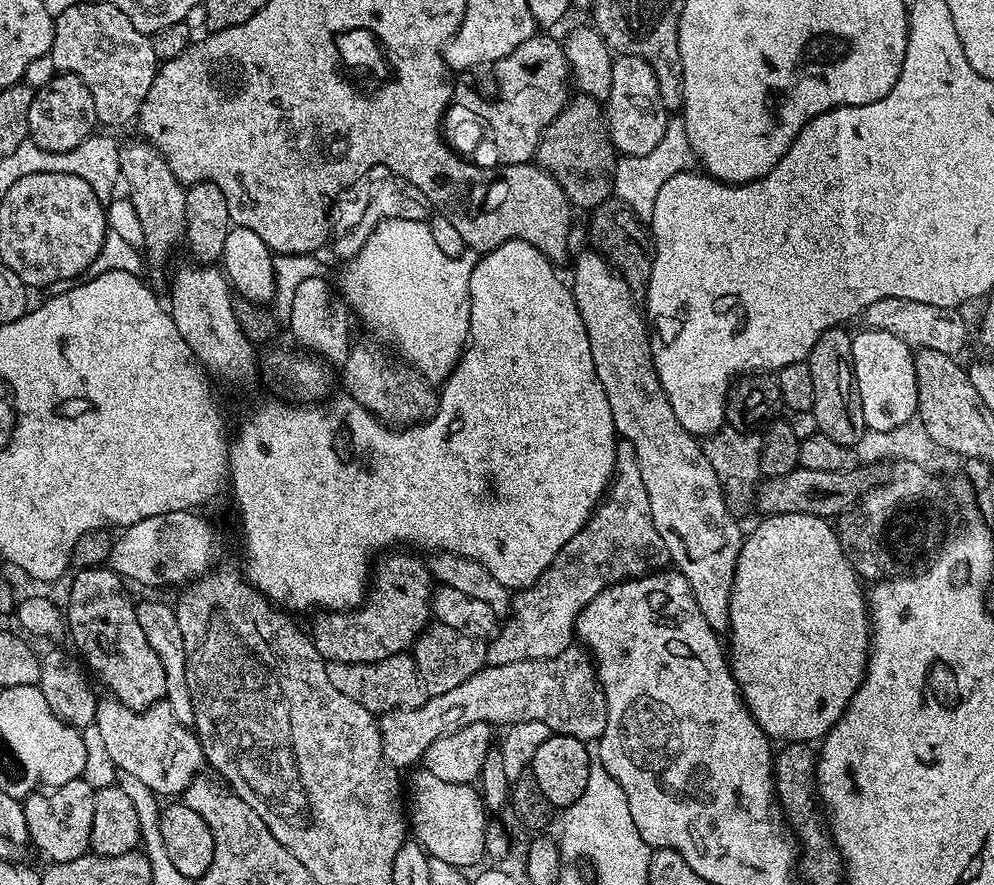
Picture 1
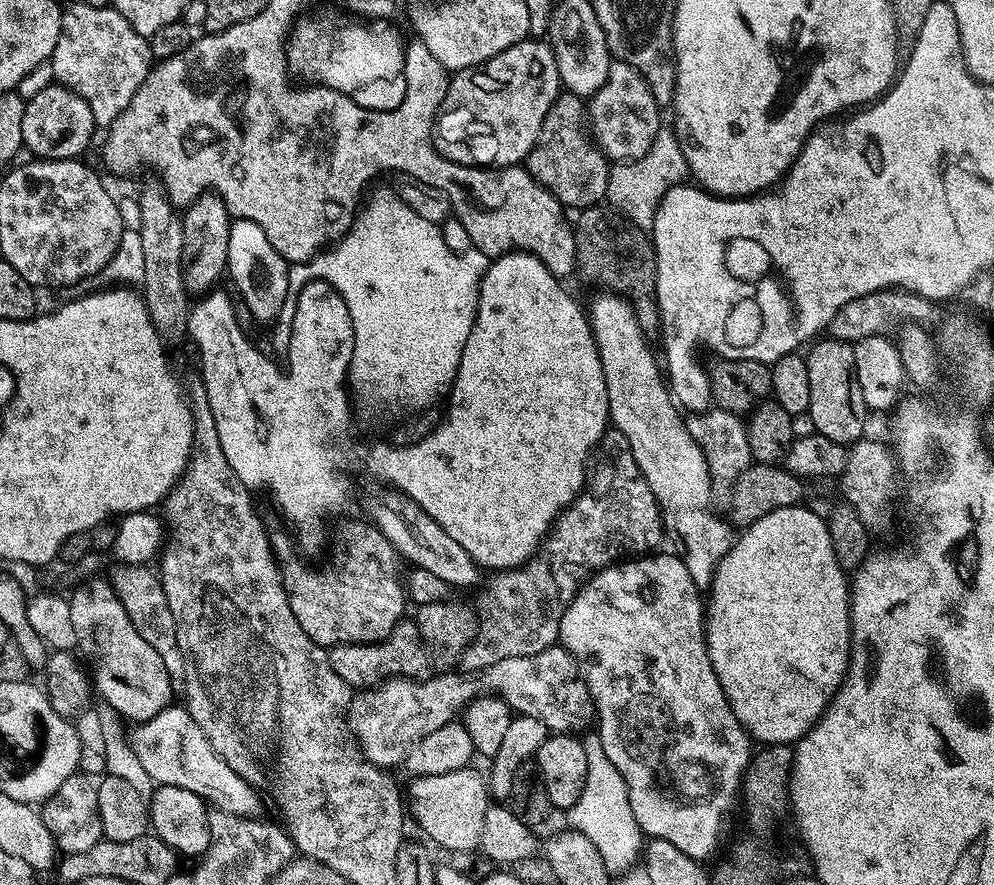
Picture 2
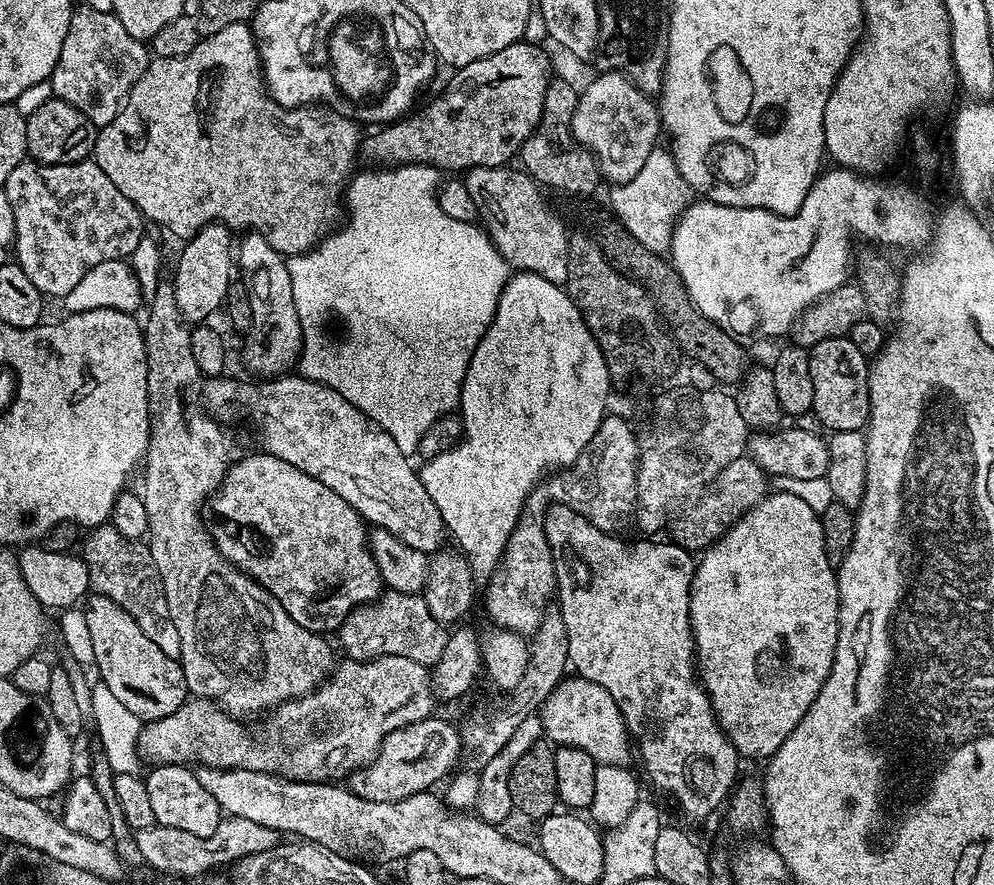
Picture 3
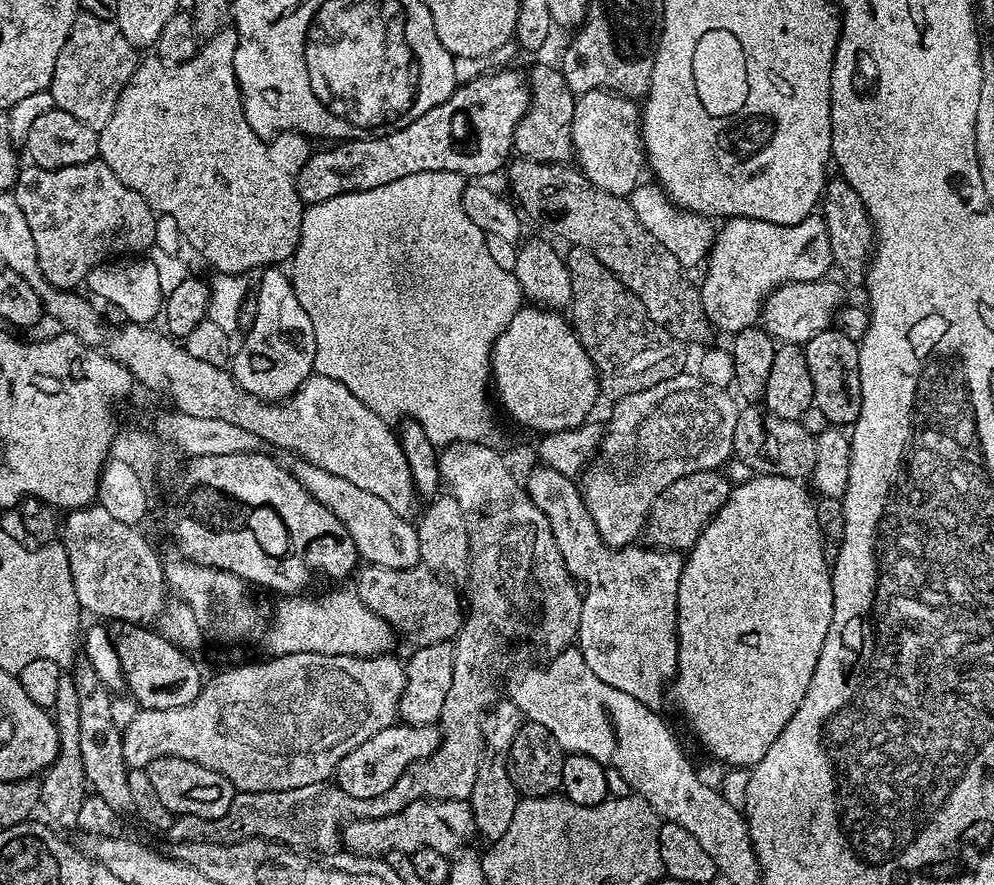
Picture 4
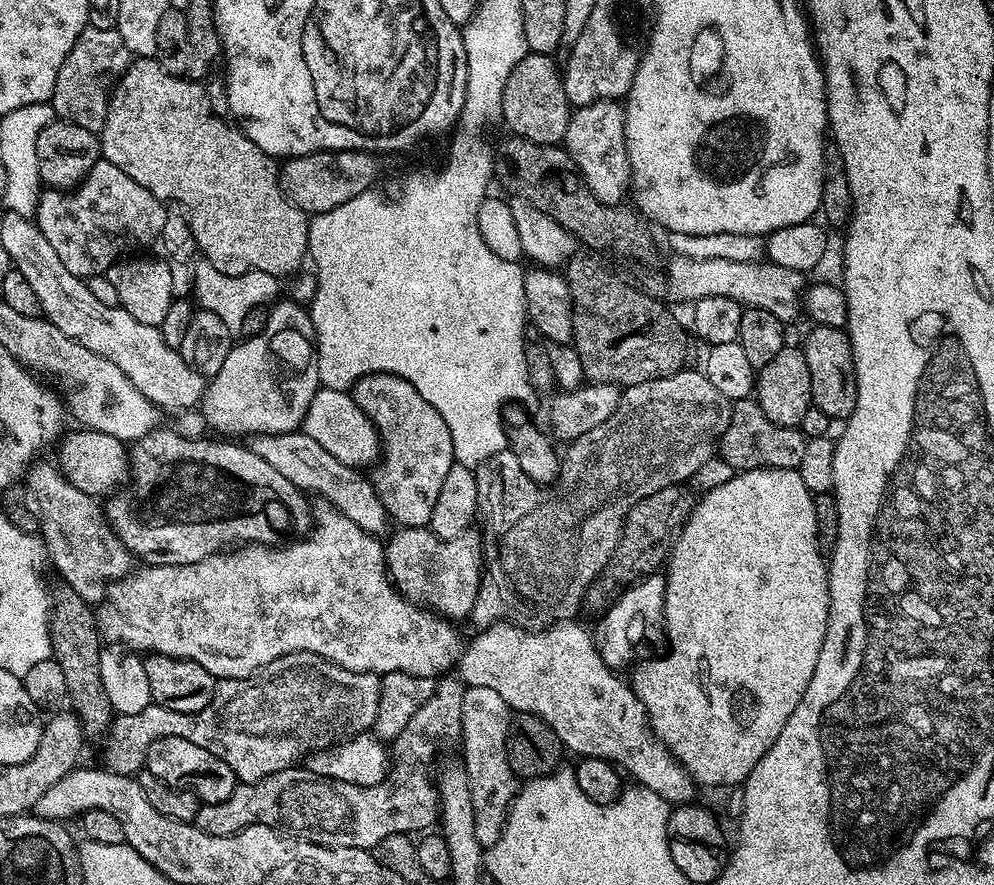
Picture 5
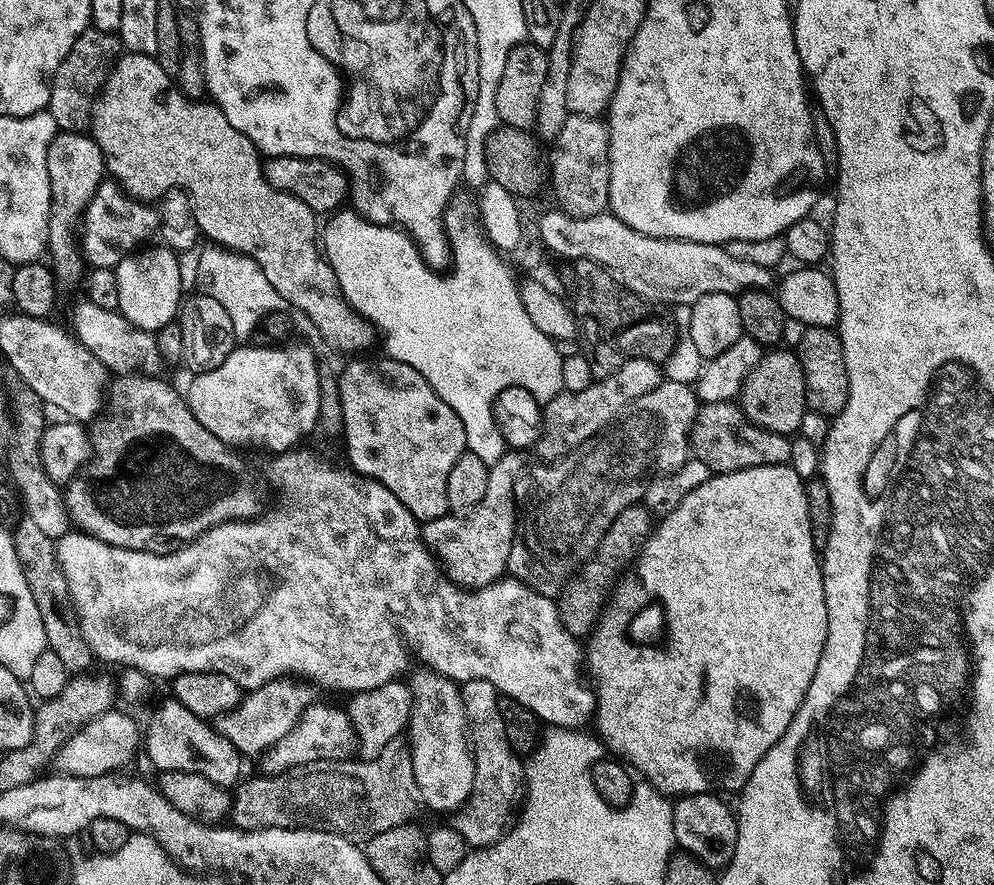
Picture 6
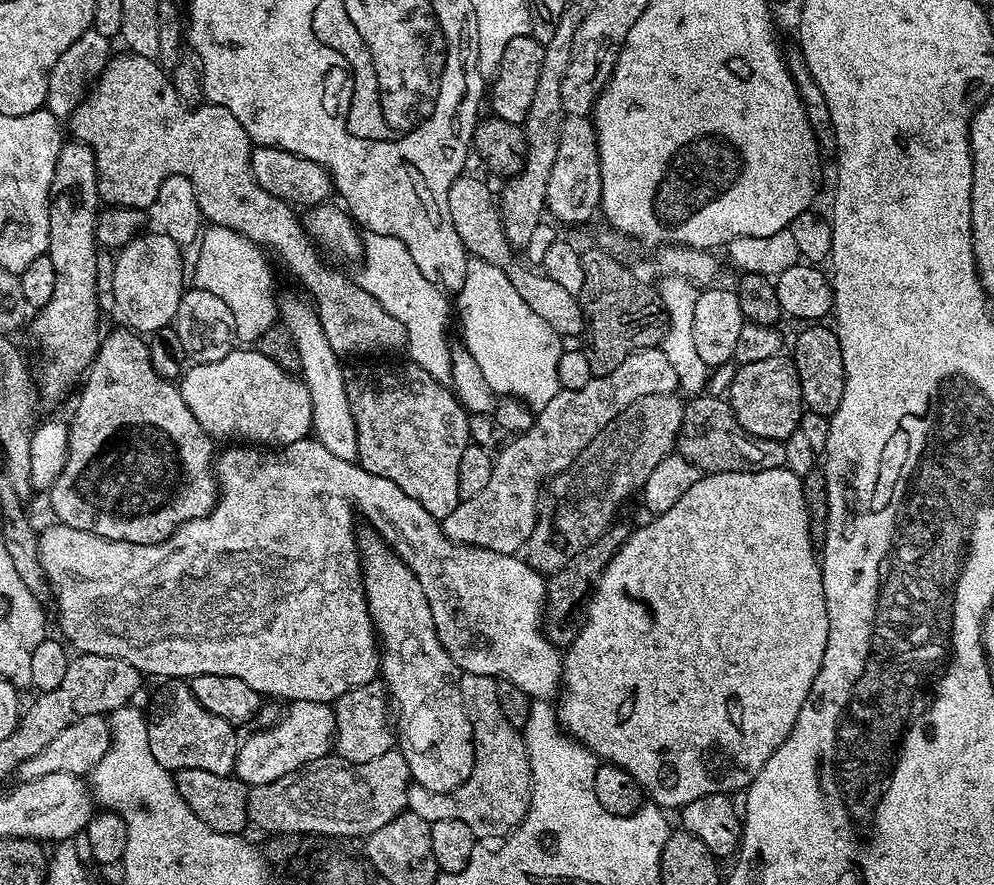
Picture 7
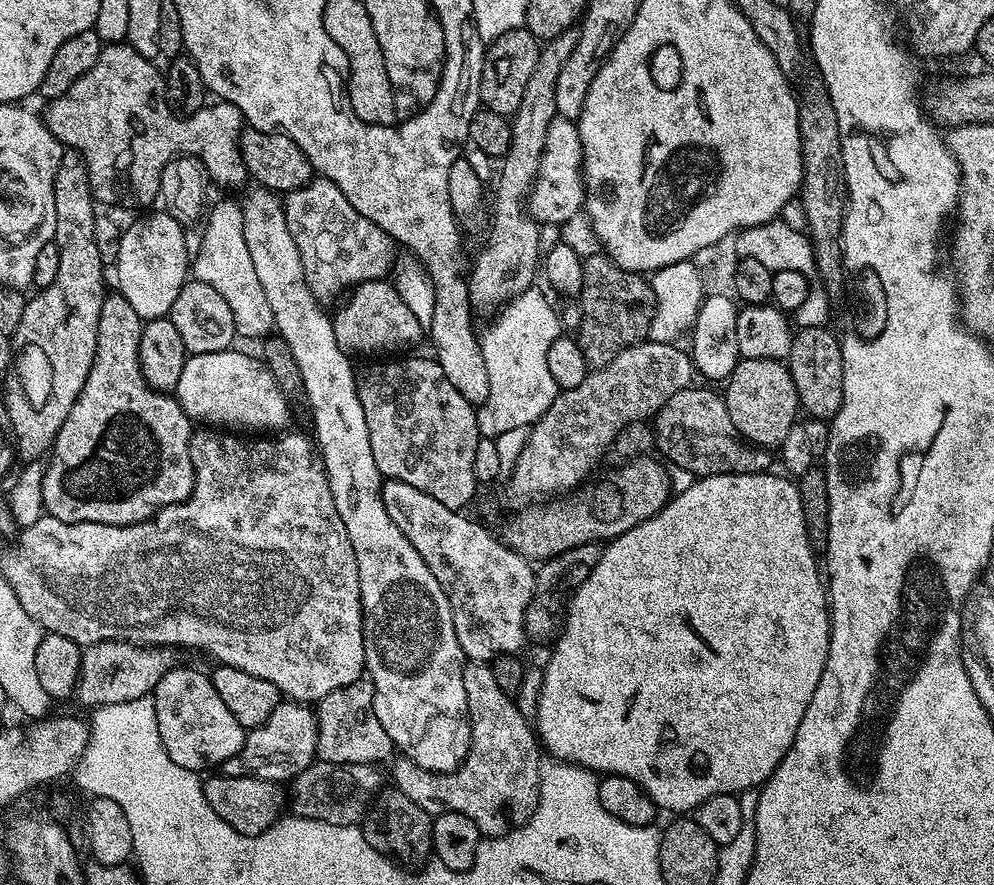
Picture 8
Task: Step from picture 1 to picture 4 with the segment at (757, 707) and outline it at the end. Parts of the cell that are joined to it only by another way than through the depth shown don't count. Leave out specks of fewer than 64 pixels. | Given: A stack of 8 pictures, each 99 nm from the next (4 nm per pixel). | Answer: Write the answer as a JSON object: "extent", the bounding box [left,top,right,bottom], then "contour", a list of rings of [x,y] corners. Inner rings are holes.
{"extent":[670,474,834,770],"contour":[[[759,474],[753,475],[752,480],[746,481],[744,484],[735,485],[735,487],[731,489],[728,500],[721,506],[716,516],[713,516],[712,520],[705,526],[696,544],[687,550],[682,578],[678,582],[678,610],[676,611],[678,666],[676,667],[676,675],[670,685],[670,700],[676,703],[676,708],[680,711],[681,718],[692,727],[692,732],[696,735],[697,742],[700,743],[714,759],[721,760],[724,764],[733,764],[736,768],[744,768],[744,770],[751,769],[752,765],[762,762],[762,758],[766,755],[766,750],[770,750],[770,746],[774,746],[774,742],[778,742],[778,734],[782,734],[782,730],[786,730],[786,722],[790,722],[790,718],[794,718],[794,714],[798,714],[798,706],[802,706],[802,698],[806,698],[806,690],[810,690],[810,680],[814,678],[814,668],[818,666],[818,656],[822,654],[822,646],[826,642],[826,634],[830,630],[830,622],[834,614],[832,574],[830,565],[828,565],[826,558],[822,554],[822,542],[820,541],[818,522],[816,521],[816,505],[813,497],[808,497],[804,487],[805,485],[799,480],[782,478],[781,476],[761,476]]]}

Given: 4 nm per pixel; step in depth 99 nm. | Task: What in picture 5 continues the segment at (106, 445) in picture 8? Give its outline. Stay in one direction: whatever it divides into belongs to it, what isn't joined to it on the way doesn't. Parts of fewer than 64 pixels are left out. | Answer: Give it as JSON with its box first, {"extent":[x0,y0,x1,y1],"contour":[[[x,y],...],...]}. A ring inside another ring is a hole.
{"extent":[103,426,313,566],"contour":[[[161,426],[131,445],[130,483],[123,490],[107,497],[103,510],[104,515],[112,523],[113,530],[118,534],[118,538],[128,547],[128,551],[132,553],[137,561],[144,560],[140,562],[148,566],[158,564],[197,564],[206,558],[231,549],[233,546],[247,546],[250,544],[280,546],[289,538],[307,537],[313,531],[313,505],[310,501],[308,502],[309,497],[301,492],[298,486],[294,486],[294,482],[290,482],[290,478],[286,478],[280,471],[274,470],[274,466],[270,466],[270,462],[266,462],[266,458],[258,458],[258,454],[254,454],[251,447],[244,445],[243,448],[240,445],[243,443],[229,442],[224,438],[216,438],[220,440],[208,439],[195,440],[194,438],[186,438],[182,433],[177,432],[175,427],[168,426],[167,428],[167,426]]]}

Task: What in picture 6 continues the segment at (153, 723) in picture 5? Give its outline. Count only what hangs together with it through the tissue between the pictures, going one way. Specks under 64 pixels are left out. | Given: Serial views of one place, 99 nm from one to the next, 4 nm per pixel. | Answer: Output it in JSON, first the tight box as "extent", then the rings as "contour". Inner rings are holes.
{"extent":[54,678,309,778],"contour":[[[277,678],[260,688],[251,689],[235,708],[225,712],[218,720],[218,731],[245,757],[268,752],[280,738],[286,738],[299,722],[300,715],[309,708],[308,688],[296,678]],[[109,710],[102,713],[65,742],[54,761],[55,767],[63,775],[94,778],[95,776],[111,776],[127,769],[124,767],[135,758],[136,751],[138,753],[141,751],[142,728],[141,725],[136,725],[134,717],[116,711]]]}

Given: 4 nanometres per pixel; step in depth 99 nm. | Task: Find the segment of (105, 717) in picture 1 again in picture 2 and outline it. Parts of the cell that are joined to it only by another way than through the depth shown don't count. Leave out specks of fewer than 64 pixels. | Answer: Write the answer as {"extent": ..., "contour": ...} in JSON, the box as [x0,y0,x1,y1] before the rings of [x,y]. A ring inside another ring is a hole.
{"extent":[132,706,257,816],"contour":[[[169,706],[154,718],[139,725],[132,740],[142,766],[156,784],[182,786],[194,790],[213,809],[235,816],[252,816],[256,808],[257,789],[239,776],[210,746],[206,734],[194,722],[187,707]]]}

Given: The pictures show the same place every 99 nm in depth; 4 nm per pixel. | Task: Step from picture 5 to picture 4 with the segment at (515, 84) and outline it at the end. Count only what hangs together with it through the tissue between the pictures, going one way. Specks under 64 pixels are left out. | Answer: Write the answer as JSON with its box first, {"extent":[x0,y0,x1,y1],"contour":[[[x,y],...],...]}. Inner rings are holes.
{"extent":[512,64,577,164],"contour":[[[536,64],[528,77],[528,109],[514,130],[512,147],[517,157],[525,160],[537,160],[547,164],[563,164],[573,159],[572,123],[577,93],[566,86],[566,78],[559,67],[552,64]]]}

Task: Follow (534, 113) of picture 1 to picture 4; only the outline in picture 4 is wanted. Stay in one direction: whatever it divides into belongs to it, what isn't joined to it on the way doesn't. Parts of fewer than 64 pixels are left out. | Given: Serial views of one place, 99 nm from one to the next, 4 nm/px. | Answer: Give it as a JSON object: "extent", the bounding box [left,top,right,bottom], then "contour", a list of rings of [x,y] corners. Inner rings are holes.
{"extent":[296,68,528,205],"contour":[[[512,68],[487,72],[461,83],[446,102],[434,106],[434,110],[426,110],[422,118],[410,122],[410,126],[402,126],[402,130],[394,130],[394,134],[369,140],[345,140],[324,146],[321,152],[320,149],[313,151],[296,179],[301,200],[305,205],[326,202],[342,194],[374,190],[374,186],[386,186],[386,182],[398,182],[406,174],[419,172],[457,172],[465,178],[488,178],[484,176],[494,175],[500,167],[501,171],[513,155],[514,130],[528,109],[528,77]]]}

